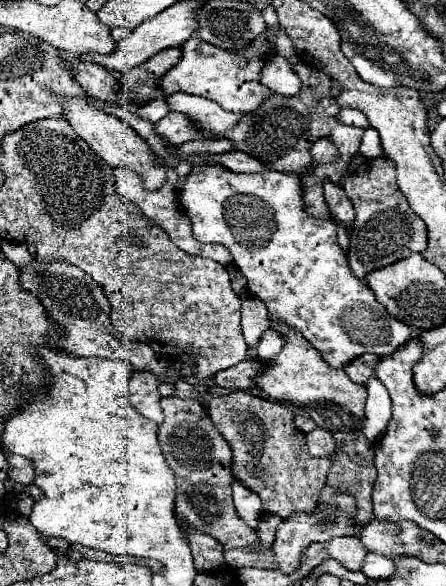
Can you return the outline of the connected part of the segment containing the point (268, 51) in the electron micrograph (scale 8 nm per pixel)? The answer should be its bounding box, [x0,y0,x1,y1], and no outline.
[159,27,277,111]

